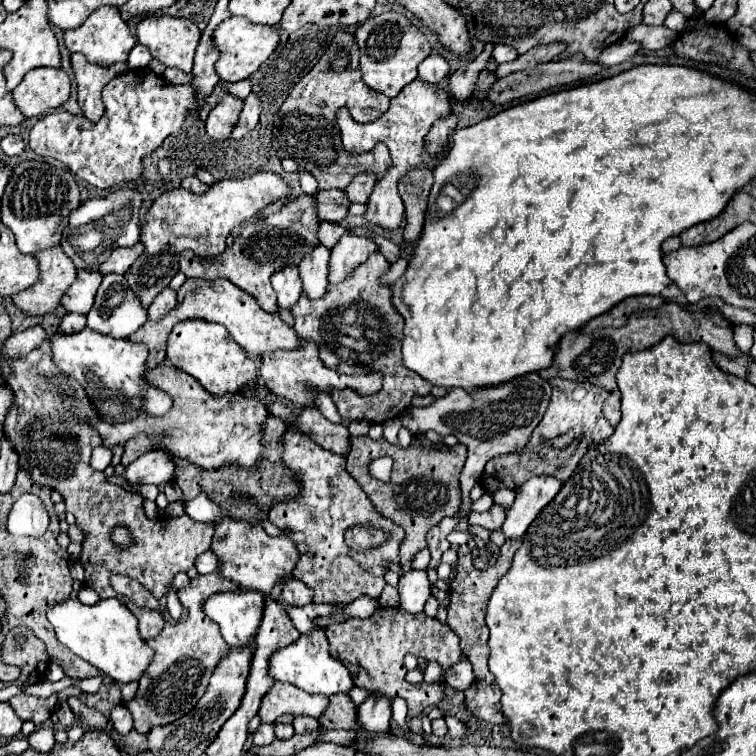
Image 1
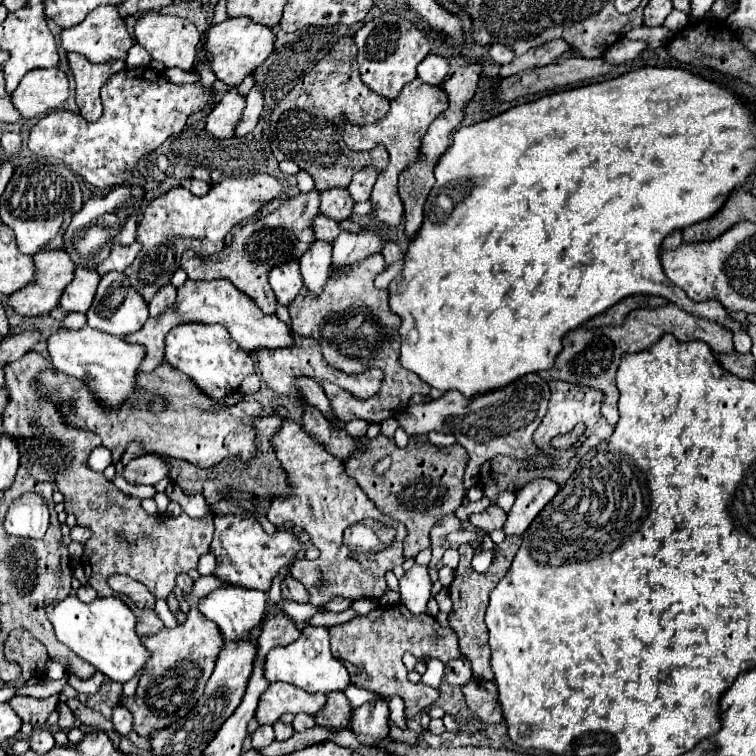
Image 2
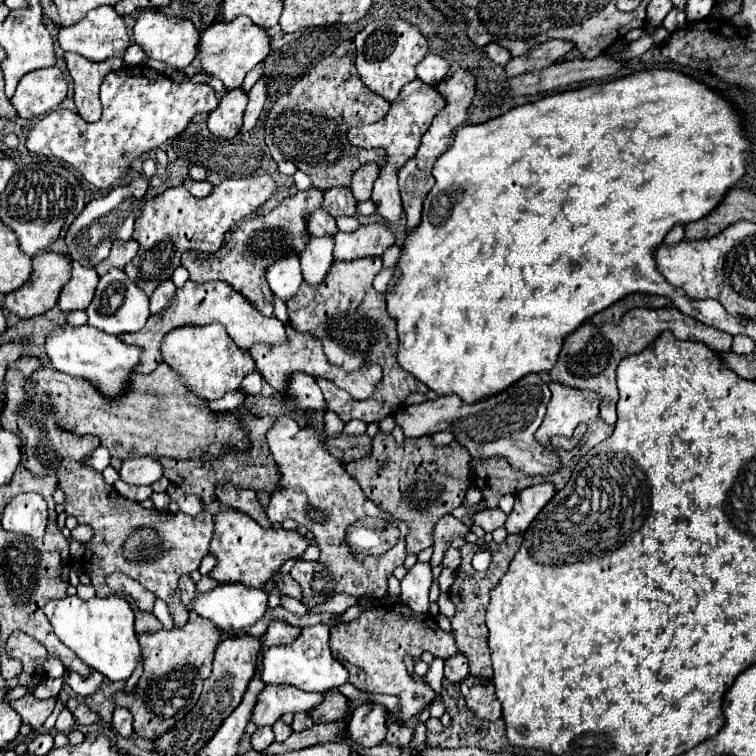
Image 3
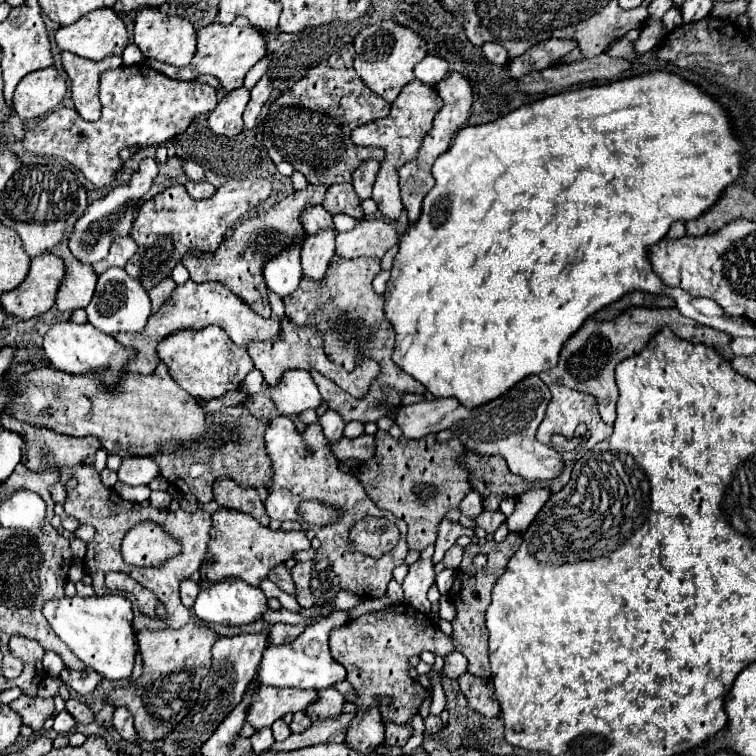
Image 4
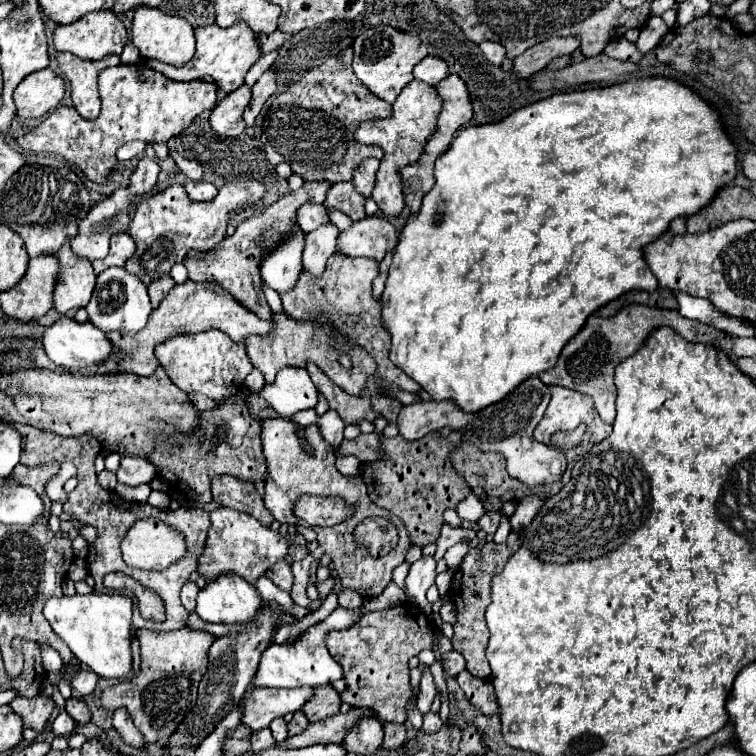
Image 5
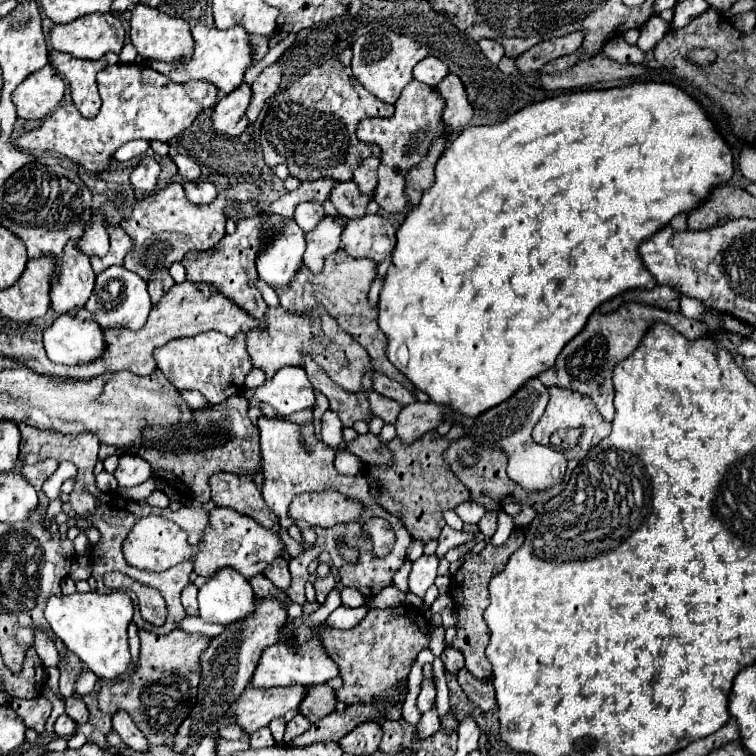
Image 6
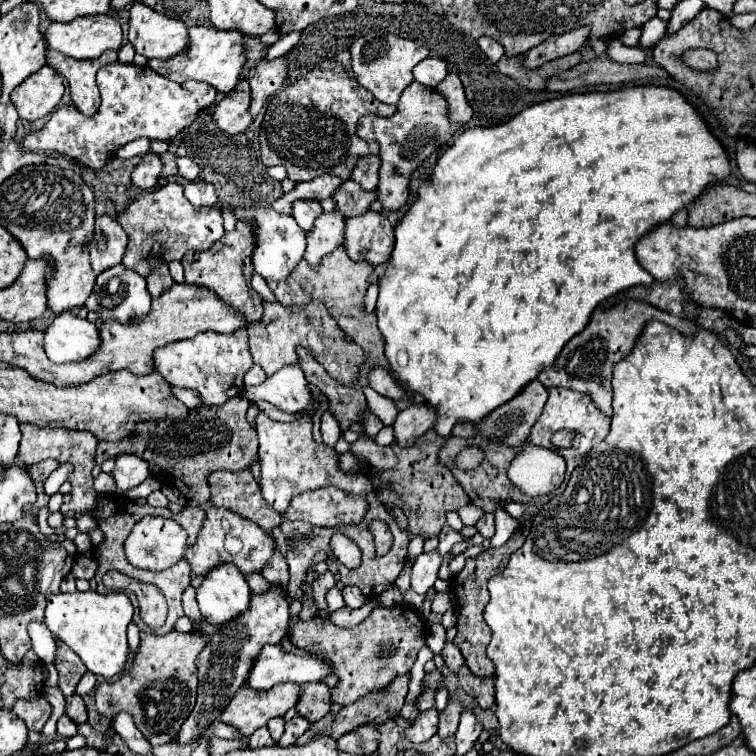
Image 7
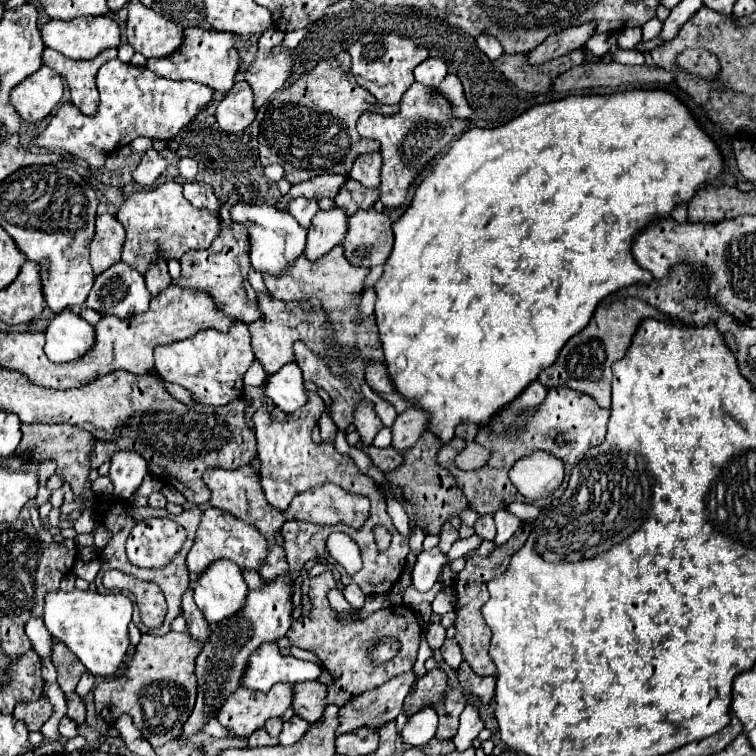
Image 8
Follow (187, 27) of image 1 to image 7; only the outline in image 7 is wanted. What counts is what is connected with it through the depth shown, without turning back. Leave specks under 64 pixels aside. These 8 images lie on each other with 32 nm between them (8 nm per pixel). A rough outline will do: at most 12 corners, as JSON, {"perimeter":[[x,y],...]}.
{"perimeter":[[140,2],[128,38],[146,58],[188,52],[188,26]]}

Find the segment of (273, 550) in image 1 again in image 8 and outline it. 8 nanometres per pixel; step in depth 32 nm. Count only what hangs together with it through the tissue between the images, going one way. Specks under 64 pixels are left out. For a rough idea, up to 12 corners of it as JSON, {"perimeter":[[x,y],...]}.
{"perimeter":[[218,508],[204,510],[190,572],[216,560],[258,570],[268,556],[260,530]]}

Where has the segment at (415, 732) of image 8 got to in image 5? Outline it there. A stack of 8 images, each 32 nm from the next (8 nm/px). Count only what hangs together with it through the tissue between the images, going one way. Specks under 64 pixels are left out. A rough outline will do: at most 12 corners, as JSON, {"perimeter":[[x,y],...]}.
{"perimeter":[[434,712],[424,716],[422,732],[434,734],[442,724],[440,716]]}

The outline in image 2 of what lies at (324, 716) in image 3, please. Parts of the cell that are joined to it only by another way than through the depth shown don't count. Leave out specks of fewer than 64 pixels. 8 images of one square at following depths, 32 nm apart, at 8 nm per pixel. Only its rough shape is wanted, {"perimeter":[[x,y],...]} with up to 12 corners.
{"perimeter":[[344,692],[328,694],[316,724],[350,728],[352,704]]}

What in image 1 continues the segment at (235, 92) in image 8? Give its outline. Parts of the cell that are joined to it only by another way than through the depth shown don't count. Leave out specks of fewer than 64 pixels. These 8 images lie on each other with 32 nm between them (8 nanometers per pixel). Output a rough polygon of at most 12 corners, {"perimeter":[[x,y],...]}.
{"perimeter":[[224,96],[206,118],[212,140],[226,140],[238,122],[242,100]]}

